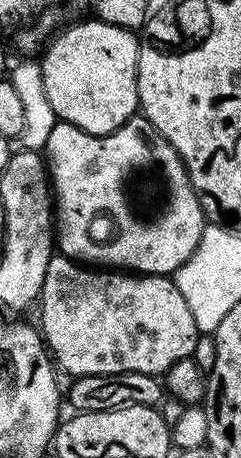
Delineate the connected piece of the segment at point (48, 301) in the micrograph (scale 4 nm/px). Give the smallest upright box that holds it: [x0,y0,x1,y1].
[38,254,196,377]

